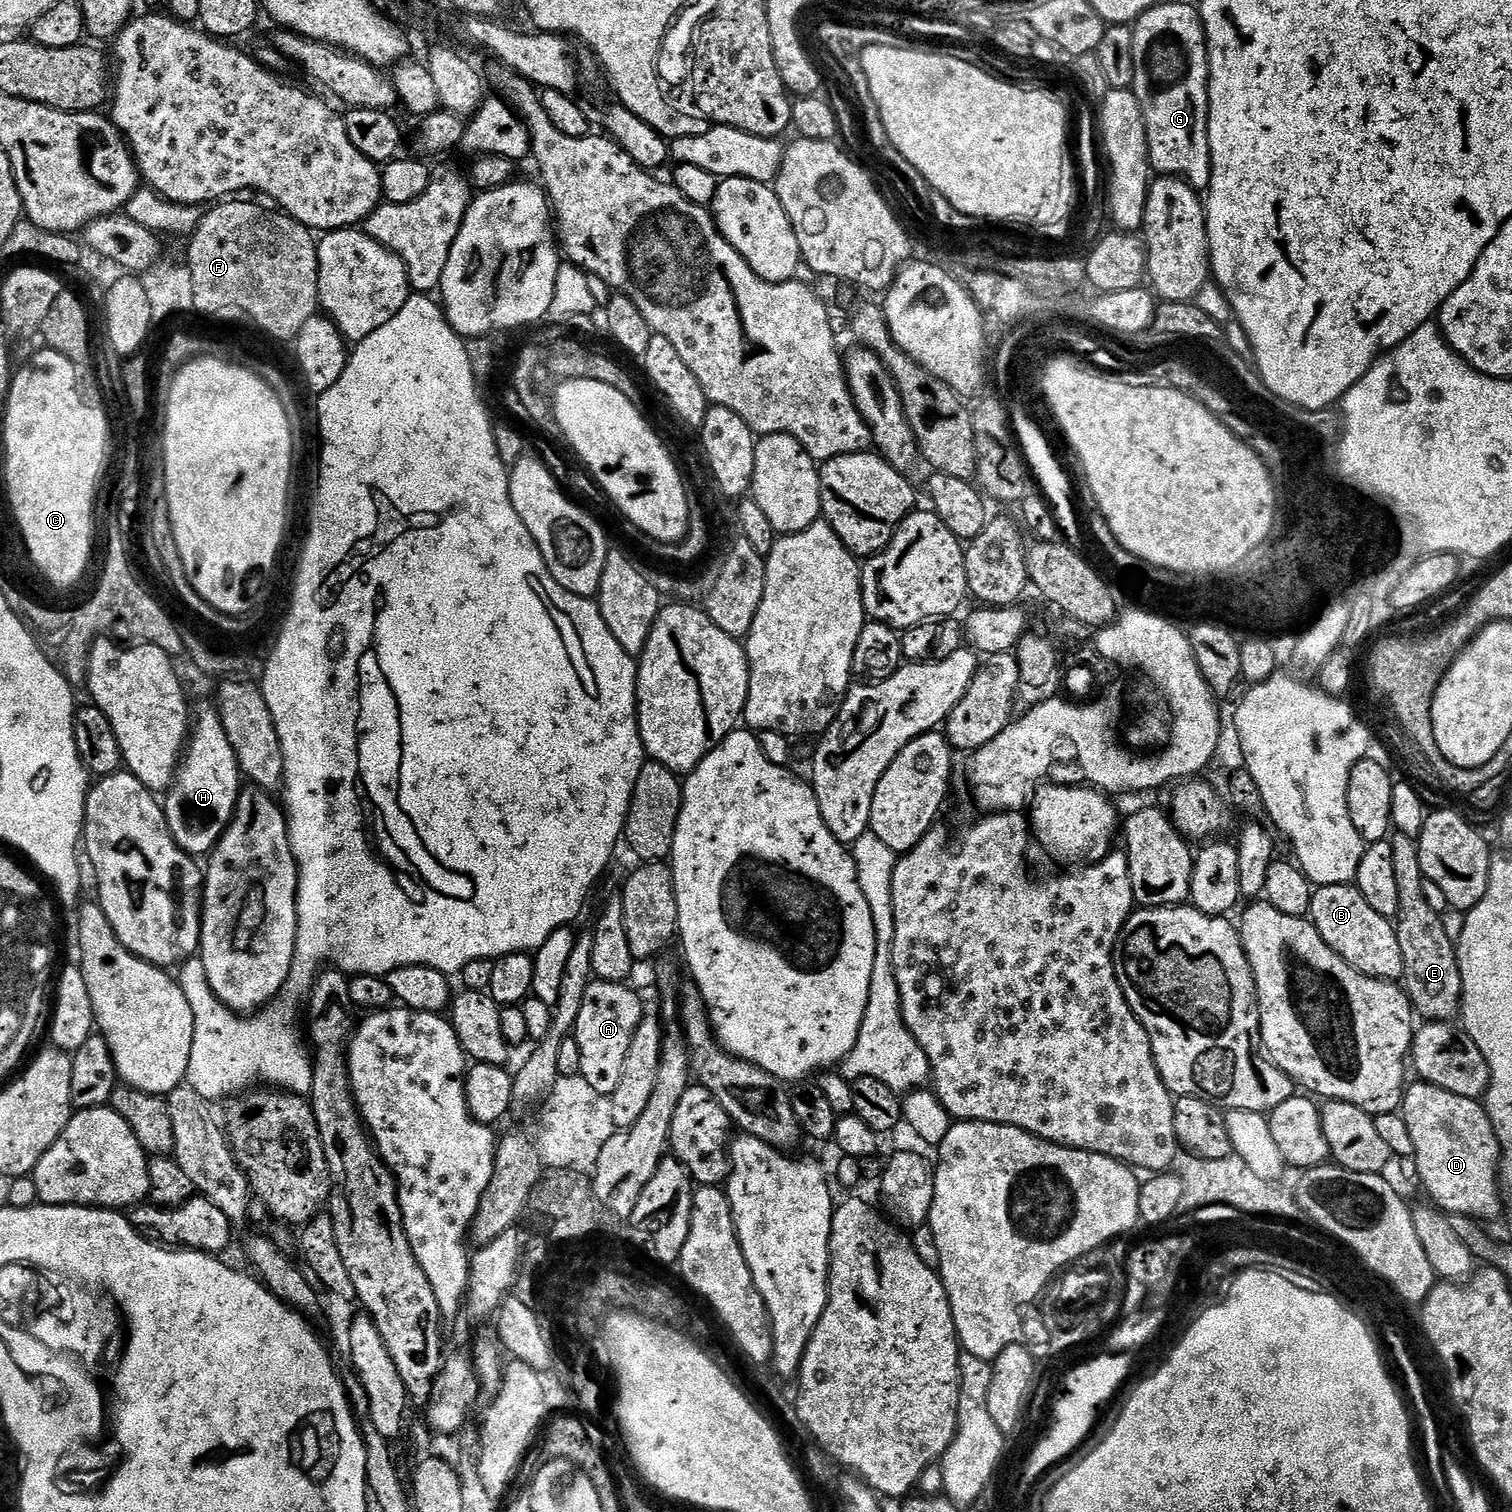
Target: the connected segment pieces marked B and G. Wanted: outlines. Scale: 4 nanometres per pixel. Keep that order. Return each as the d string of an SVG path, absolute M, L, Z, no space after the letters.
M1352 884L1317 887L1312 894L1310 919L1318 934L1322 934L1326 946L1350 962L1354 970L1370 978L1403 981L1402 946L1398 946L1398 934L1393 921L1378 914L1378 910L1374 910L1374 906L1362 898L1359 888Z
M1161 2L1150 10L1146 10L1134 22L1132 28L1134 34L1134 82L1130 91L1136 95L1142 110L1142 118L1148 135L1148 163L1157 173L1166 176L1178 176L1187 182L1191 188L1197 190L1207 189L1212 177L1212 151L1210 150L1210 138L1208 137L1208 40L1204 36L1204 23L1200 17L1199 7L1192 4L1168 4Z

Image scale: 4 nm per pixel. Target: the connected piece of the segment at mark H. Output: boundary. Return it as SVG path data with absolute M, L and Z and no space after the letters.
M209 710L197 720L195 717L176 779L162 800L164 817L176 845L193 858L207 857L232 821L241 787L238 758L230 738L226 738L220 713Z

